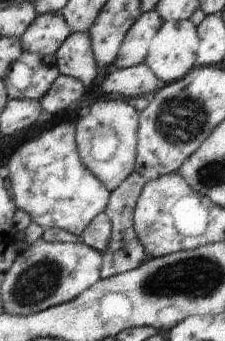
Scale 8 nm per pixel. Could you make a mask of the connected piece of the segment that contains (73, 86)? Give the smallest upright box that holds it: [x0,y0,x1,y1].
[39,75,85,114]

